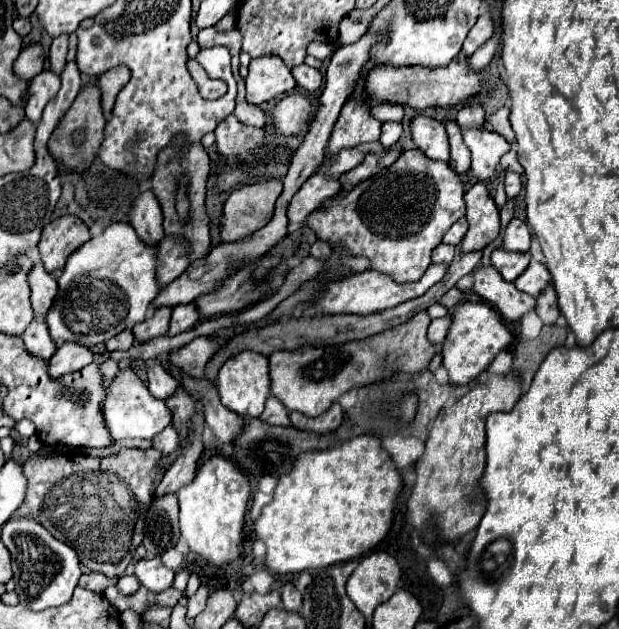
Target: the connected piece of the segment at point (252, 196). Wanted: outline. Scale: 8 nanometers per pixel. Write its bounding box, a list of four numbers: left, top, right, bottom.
[220,179,282,243]

